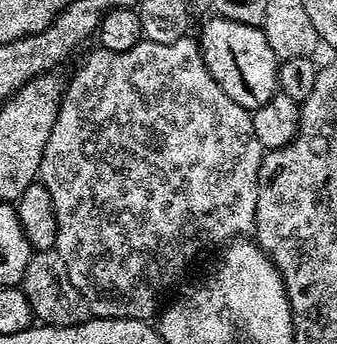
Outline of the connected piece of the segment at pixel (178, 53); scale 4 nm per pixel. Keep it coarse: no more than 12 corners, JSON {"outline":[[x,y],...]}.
{"outline":[[195,38],[95,50],[38,179],[101,319],[253,230],[266,152]]}

